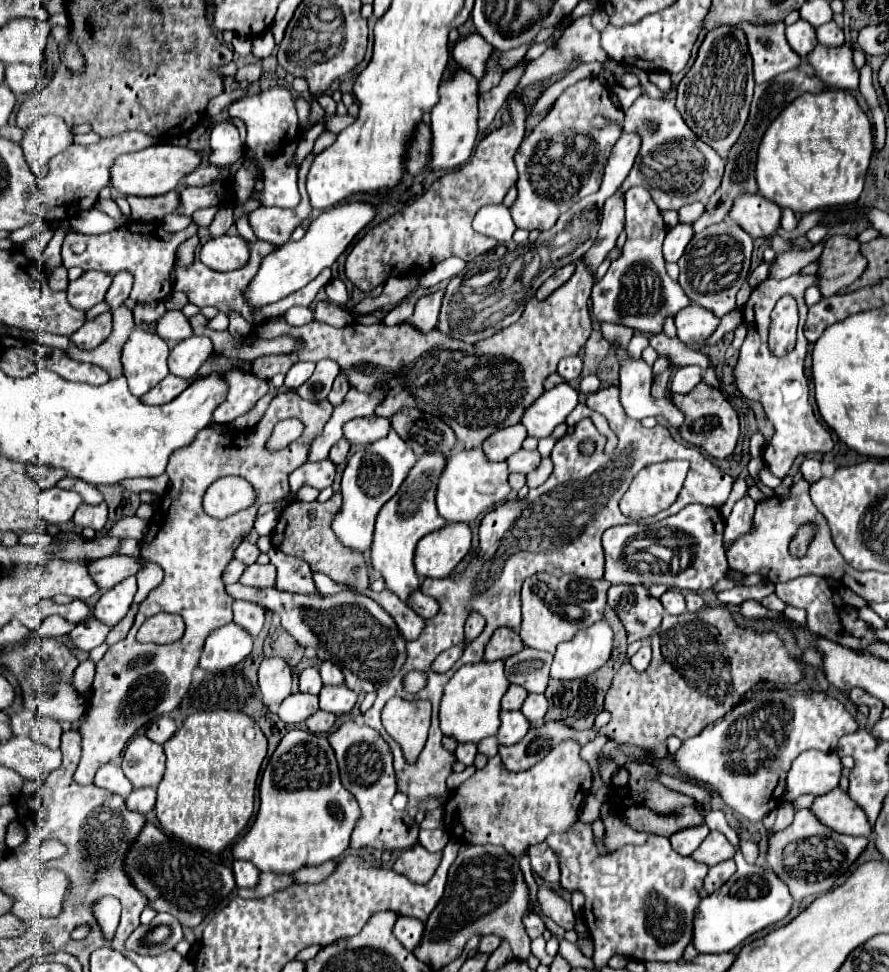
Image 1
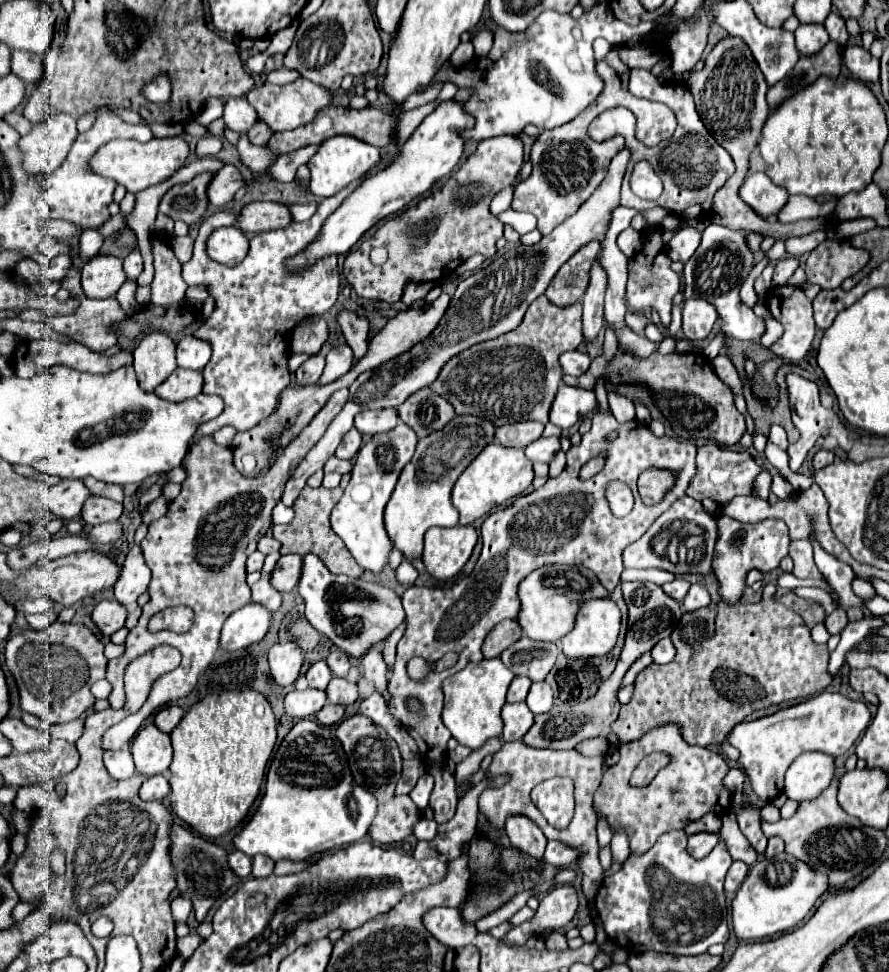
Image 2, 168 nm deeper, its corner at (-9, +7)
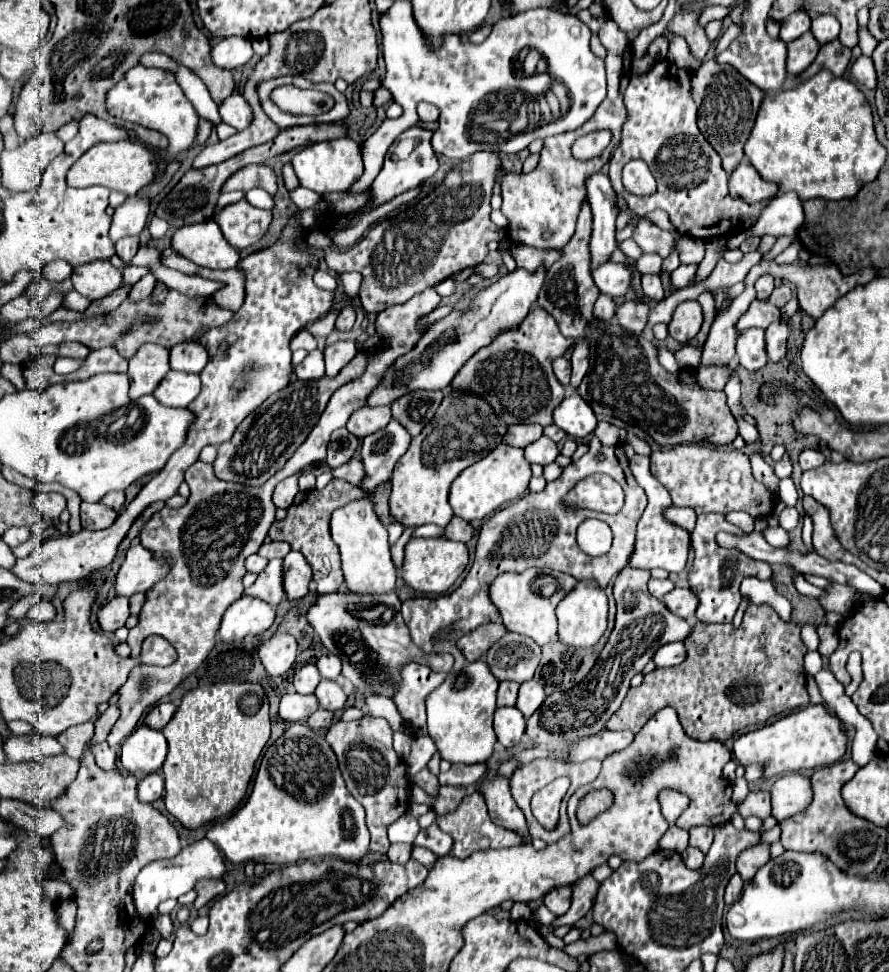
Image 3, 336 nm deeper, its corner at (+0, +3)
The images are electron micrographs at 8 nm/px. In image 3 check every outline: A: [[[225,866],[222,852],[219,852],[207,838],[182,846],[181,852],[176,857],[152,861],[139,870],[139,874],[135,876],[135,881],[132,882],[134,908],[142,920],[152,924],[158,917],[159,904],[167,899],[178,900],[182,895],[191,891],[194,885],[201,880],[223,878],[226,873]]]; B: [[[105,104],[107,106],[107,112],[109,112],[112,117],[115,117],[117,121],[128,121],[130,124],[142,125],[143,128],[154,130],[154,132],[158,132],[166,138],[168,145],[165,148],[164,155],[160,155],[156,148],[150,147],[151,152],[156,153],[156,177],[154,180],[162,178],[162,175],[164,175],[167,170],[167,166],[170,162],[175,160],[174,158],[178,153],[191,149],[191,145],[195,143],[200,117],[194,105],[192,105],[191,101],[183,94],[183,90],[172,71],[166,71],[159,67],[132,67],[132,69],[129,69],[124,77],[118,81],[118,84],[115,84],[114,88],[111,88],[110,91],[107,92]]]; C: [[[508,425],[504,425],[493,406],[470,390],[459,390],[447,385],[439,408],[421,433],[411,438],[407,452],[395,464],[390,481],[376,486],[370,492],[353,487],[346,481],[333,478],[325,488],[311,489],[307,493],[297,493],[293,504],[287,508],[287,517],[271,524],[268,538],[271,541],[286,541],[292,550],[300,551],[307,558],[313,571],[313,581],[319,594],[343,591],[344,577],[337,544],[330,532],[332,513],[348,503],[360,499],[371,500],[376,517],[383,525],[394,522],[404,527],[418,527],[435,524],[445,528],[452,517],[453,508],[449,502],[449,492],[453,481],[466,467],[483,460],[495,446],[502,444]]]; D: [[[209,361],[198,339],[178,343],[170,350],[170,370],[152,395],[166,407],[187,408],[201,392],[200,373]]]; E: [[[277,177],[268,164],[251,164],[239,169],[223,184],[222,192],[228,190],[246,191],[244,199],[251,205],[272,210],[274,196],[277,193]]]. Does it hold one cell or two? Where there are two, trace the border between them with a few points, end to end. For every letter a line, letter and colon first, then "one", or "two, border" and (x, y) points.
A: one
B: one
C: two, border (390, 481), (391, 489), (388, 506), (390, 514), (396, 521)
D: two, border (170, 370), (174, 369), (199, 374)
E: two, border (246, 192), (250, 188), (259, 187), (272, 198)

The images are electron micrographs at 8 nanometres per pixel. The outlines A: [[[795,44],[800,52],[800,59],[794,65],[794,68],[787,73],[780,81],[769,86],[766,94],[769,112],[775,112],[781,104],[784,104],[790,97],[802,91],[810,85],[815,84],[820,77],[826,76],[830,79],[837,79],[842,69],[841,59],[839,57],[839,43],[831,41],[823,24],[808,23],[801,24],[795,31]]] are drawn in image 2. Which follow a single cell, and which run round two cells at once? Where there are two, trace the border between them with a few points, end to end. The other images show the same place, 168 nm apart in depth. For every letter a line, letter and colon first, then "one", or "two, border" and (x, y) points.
A: two, border (830, 39), (815, 53), (801, 56)

